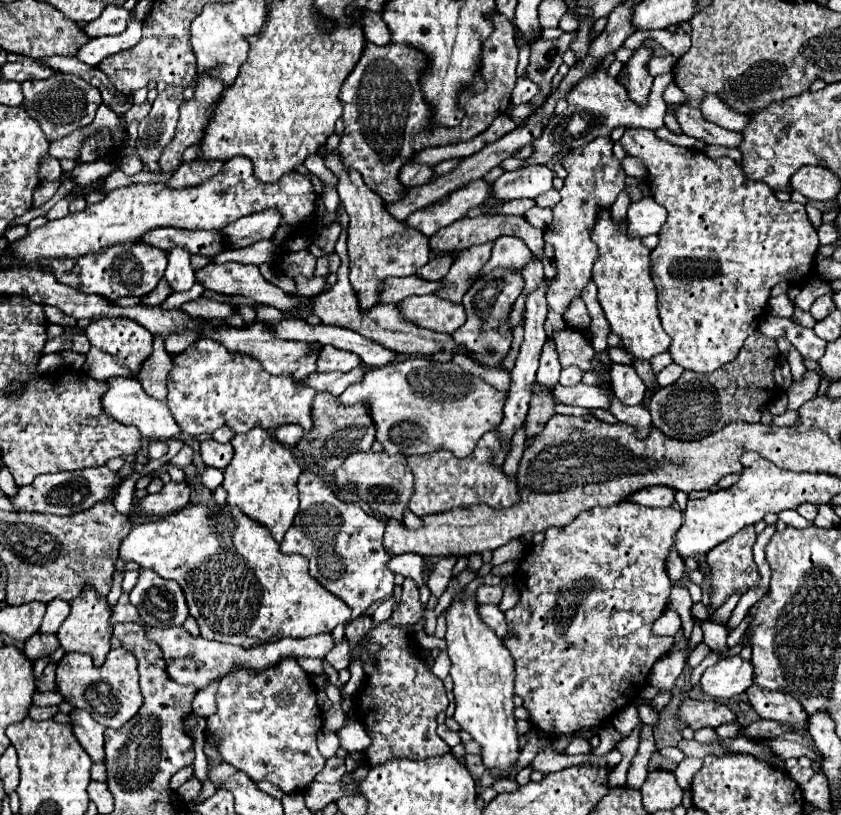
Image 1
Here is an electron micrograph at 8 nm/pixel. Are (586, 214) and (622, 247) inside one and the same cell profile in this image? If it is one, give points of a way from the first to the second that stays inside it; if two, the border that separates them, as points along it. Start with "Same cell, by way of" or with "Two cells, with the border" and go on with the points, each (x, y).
Two cells, with the border (592, 281), (592, 268), (598, 255), (598, 247), (591, 237), (592, 230), (599, 220), (599, 213), (605, 209), (610, 209)

